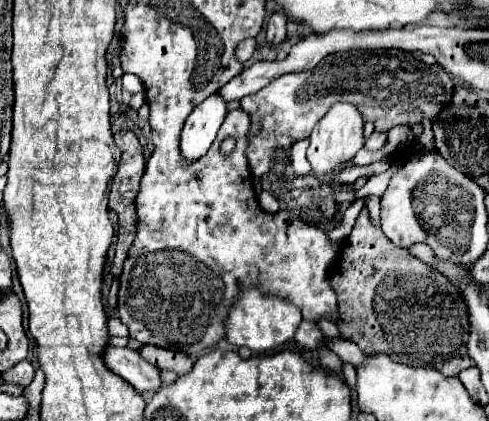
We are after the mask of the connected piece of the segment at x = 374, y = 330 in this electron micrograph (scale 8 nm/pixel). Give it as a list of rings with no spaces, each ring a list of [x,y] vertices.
[[[363,209],[363,211],[359,213],[351,235],[343,241],[339,261],[337,261],[337,265],[333,267],[333,273],[331,273],[331,285],[333,285],[335,293],[337,293],[337,305],[339,305],[339,317],[341,317],[339,331],[341,331],[341,335],[343,335],[345,339],[355,341],[363,353],[383,353],[383,355],[389,355],[393,361],[403,363],[403,365],[409,365],[409,367],[433,367],[433,369],[441,371],[445,377],[455,377],[455,375],[459,375],[463,369],[467,369],[467,367],[473,365],[473,359],[467,355],[467,347],[465,347],[465,343],[467,343],[467,339],[469,339],[469,313],[467,313],[465,297],[463,297],[463,293],[459,291],[459,287],[457,287],[451,279],[443,277],[441,273],[435,273],[427,263],[421,263],[421,261],[419,261],[417,257],[413,257],[407,249],[393,245],[393,243],[385,237],[385,233],[383,233],[381,229],[375,229],[375,227],[371,225],[367,209]]]

